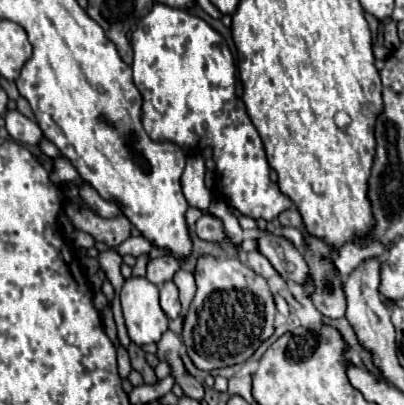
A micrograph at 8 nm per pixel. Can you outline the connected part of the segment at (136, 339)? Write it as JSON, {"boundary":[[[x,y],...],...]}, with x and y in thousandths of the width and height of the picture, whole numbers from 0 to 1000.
{"boundary":[[[317,686],[297,716],[297,751],[332,849],[386,849],[416,815],[416,785],[391,751],[391,711],[361,686]]]}

